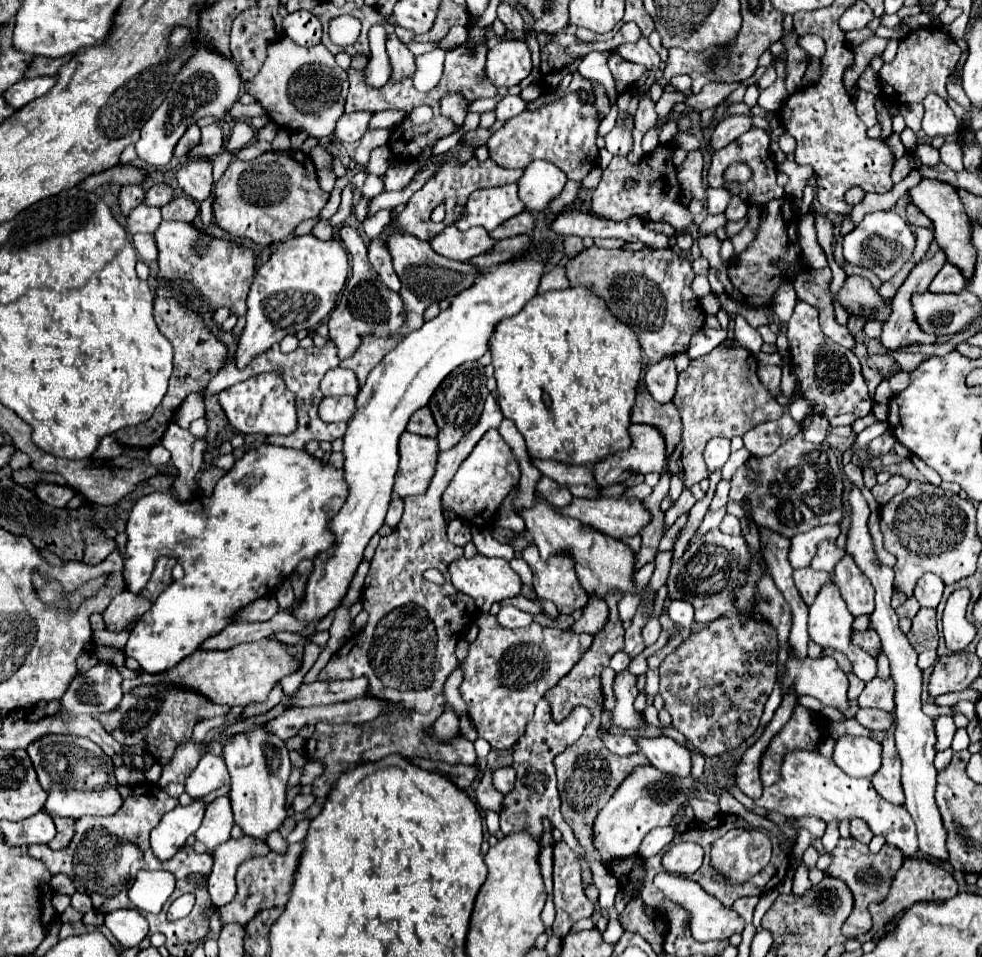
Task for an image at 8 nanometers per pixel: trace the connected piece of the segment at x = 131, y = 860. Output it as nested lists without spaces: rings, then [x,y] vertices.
[[[140,783],[140,785],[118,785],[118,793],[122,795],[122,807],[114,815],[106,817],[82,817],[76,819],[74,827],[74,839],[70,845],[62,851],[50,851],[48,845],[34,845],[28,847],[28,853],[36,859],[40,859],[52,875],[66,873],[66,871],[78,871],[78,875],[68,875],[76,889],[80,893],[86,893],[94,907],[100,913],[112,913],[120,907],[132,907],[128,899],[128,883],[132,881],[132,875],[126,875],[126,871],[138,871],[144,869],[144,853],[140,857],[126,857],[126,841],[132,843],[126,837],[146,837],[150,835],[150,829],[160,823],[160,817],[174,809],[178,805],[178,799],[170,799],[158,785],[154,783]]]

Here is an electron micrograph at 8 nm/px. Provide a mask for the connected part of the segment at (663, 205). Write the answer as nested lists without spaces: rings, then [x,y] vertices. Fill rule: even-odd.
[[[672,143],[658,145],[652,153],[648,153],[648,157],[642,157],[638,163],[630,163],[626,157],[614,157],[610,165],[604,169],[600,185],[592,193],[592,201],[590,201],[592,213],[614,221],[622,221],[638,215],[644,221],[654,221],[654,223],[664,221],[670,223],[676,231],[686,231],[694,223],[694,215],[684,203],[680,203],[682,189],[676,177],[676,165],[672,163],[674,149],[676,147]],[[630,179],[634,181],[634,187],[626,189],[626,181]]]

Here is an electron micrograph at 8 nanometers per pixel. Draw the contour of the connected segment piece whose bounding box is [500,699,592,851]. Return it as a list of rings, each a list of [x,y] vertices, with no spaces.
[[[540,699],[540,703],[536,705],[534,719],[526,727],[526,735],[512,749],[512,757],[514,757],[512,767],[516,771],[516,787],[514,787],[514,791],[510,791],[504,797],[504,803],[502,803],[504,809],[500,811],[500,831],[504,835],[510,835],[512,831],[526,831],[532,835],[532,839],[540,841],[542,817],[548,817],[560,829],[566,843],[574,851],[578,851],[578,843],[576,843],[568,823],[560,815],[560,797],[558,797],[558,789],[556,789],[556,773],[554,773],[552,759],[580,739],[582,731],[590,725],[590,719],[592,719],[592,715],[586,707],[574,707],[572,713],[564,721],[558,723],[550,715],[548,701]]]

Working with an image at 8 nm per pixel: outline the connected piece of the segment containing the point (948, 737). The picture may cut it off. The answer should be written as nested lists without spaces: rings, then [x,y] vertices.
[[[940,715],[938,721],[936,721],[936,749],[938,749],[938,751],[948,749],[950,743],[952,743],[954,733],[956,733],[954,719],[948,717],[948,715]]]

